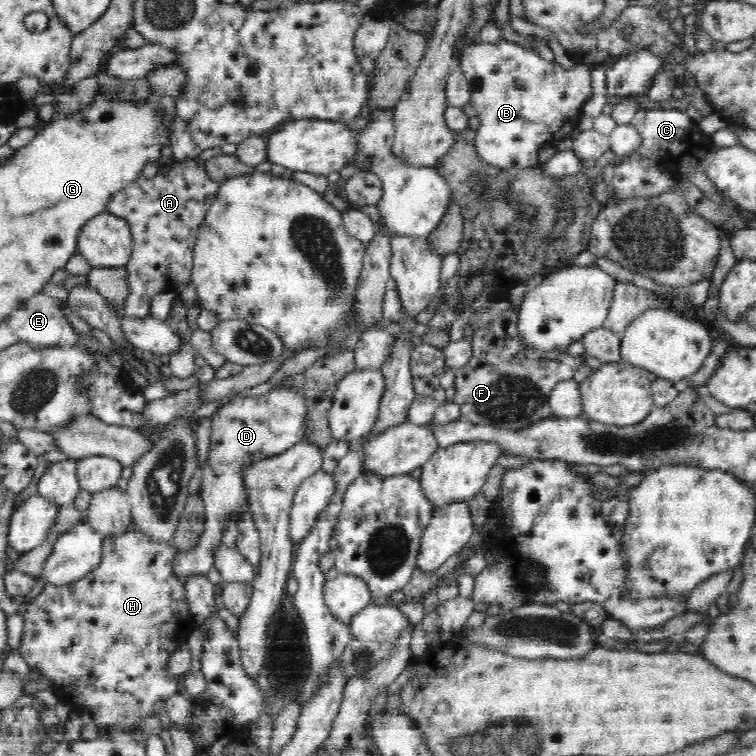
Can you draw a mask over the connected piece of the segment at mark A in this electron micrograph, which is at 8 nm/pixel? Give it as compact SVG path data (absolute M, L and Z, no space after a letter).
M203 158L181 164L169 161L166 165L173 167L153 178L141 174L109 197L104 206L104 214L124 219L131 230L133 253L126 267L132 289L128 306L122 314L132 318L150 316L151 304L156 296L170 294L193 279L193 252L197 236L221 186L208 176Z

